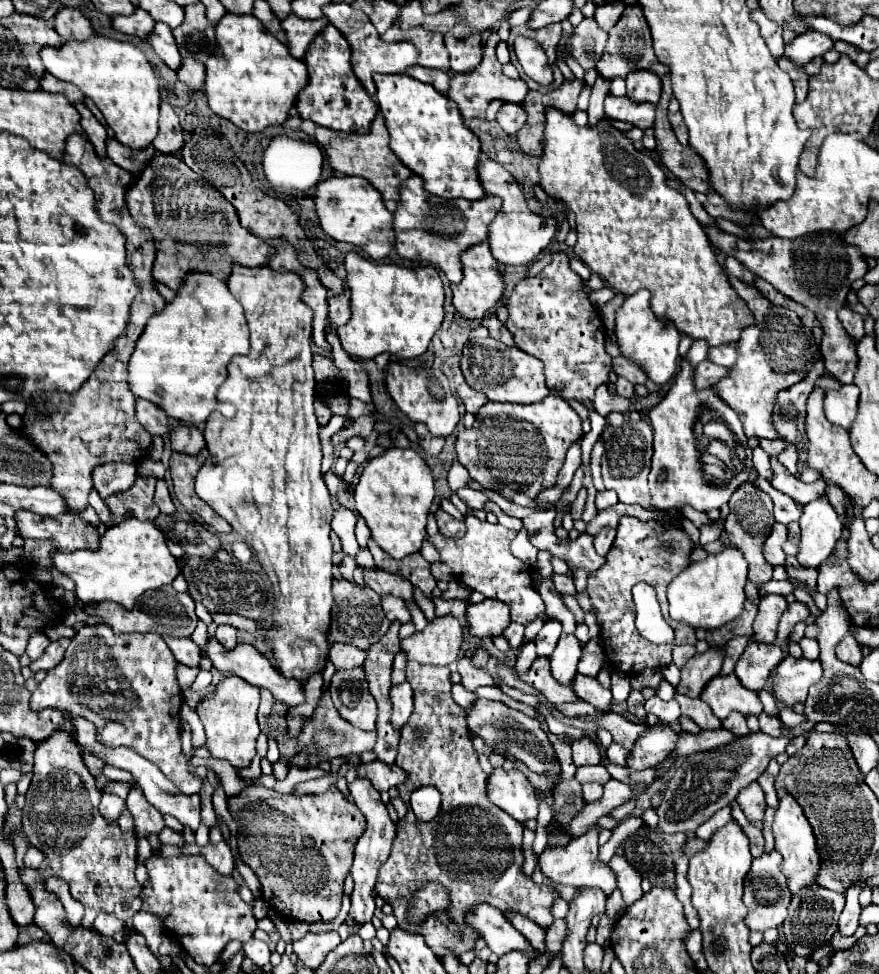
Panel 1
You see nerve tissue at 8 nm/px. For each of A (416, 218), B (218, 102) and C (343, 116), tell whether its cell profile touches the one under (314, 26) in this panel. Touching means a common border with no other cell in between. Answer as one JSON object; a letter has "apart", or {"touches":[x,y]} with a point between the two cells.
{"A":"apart","B":{"touches":[291,53]},"C":{"touches":[314,39]}}

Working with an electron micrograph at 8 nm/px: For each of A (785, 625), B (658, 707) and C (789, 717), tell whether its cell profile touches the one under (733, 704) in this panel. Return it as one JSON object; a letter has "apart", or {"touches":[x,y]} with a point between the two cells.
{"A":"apart","B":"apart","C":"apart"}

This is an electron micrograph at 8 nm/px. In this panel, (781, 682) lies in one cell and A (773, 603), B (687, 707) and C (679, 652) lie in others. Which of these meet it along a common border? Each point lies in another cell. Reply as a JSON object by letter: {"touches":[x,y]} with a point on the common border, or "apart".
{"A":"apart","B":"apart","C":"apart"}

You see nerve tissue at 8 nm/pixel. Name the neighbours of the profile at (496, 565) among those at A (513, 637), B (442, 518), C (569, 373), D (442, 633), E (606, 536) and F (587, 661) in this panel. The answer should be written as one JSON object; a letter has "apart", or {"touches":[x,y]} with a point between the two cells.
{"A":{"touches":[518,622]},"B":{"touches":[453,536]},"C":"apart","D":"apart","E":"apart","F":"apart"}

